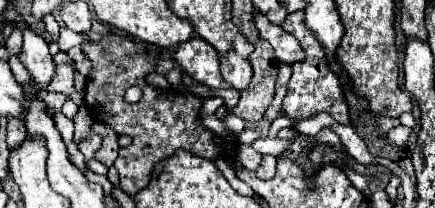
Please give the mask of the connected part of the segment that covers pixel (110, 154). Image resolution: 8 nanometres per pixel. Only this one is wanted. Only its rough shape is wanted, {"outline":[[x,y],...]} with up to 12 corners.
{"outline":[[94,123],[104,143],[98,149],[98,161],[110,167],[118,157],[118,135]]}

